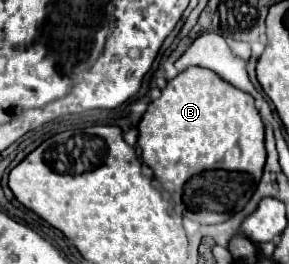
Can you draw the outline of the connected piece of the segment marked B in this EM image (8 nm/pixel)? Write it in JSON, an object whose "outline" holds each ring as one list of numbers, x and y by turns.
{"outline":[[189,67,179,73,161,91,161,97,149,105,139,121,139,147,143,161,153,169,163,191,169,193,181,215,201,225,221,223,241,211,255,193,265,165,263,121,253,97,203,67]]}

